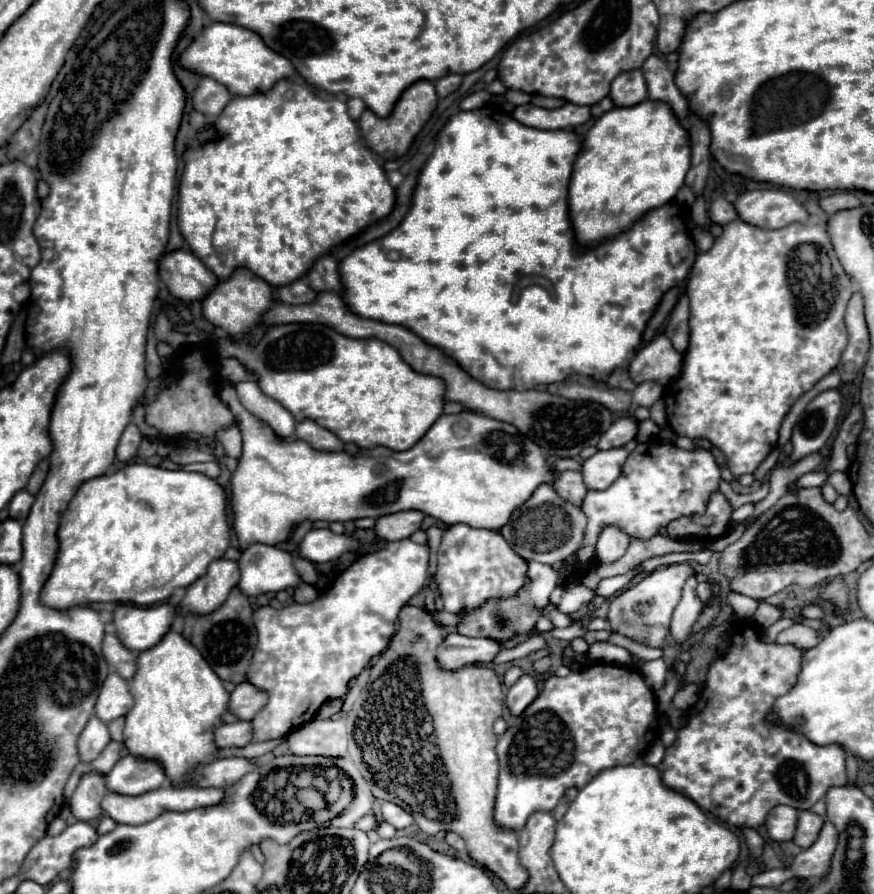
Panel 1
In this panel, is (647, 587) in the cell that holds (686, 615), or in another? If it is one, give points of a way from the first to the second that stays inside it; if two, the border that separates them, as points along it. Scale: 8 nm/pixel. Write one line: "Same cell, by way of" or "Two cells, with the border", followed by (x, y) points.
Two cells, with the border (670, 634), (672, 614), (680, 601), (684, 584), (692, 574), (695, 574)

